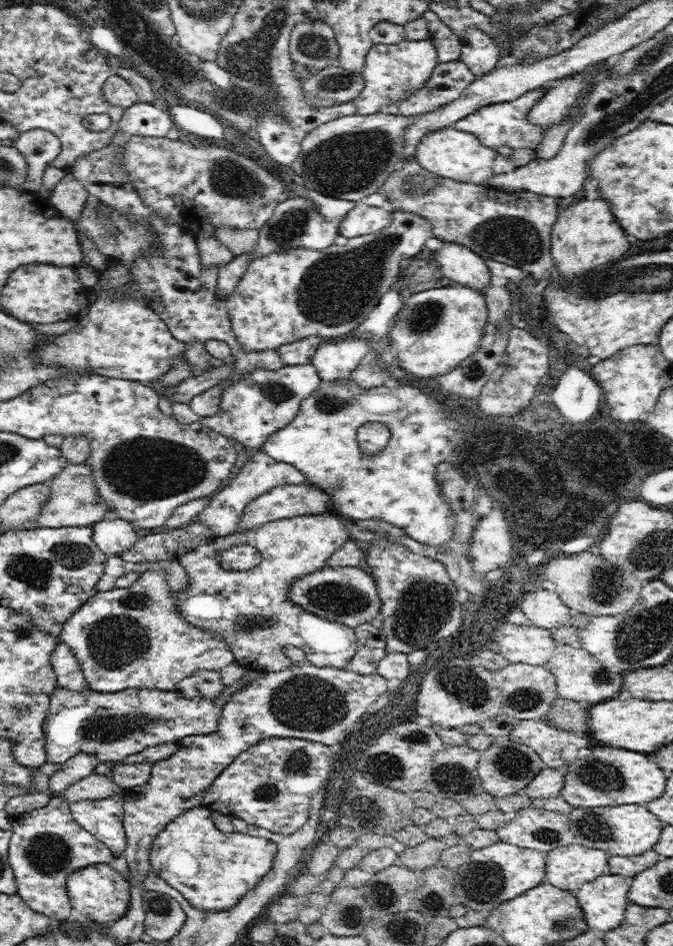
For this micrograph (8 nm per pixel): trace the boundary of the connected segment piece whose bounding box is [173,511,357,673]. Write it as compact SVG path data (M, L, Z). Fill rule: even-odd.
M331 511L317 515L298 515L273 521L266 521L256 528L243 533L232 533L223 537L215 537L206 544L183 554L178 559L187 572L188 588L173 593L176 608L190 623L198 628L209 630L214 636L224 639L231 647L236 663L254 672L278 672L291 666L291 659L284 652L286 644L295 645L304 650L305 659L317 667L334 667L344 669L356 652L356 631L338 621L332 622L308 612L290 598L293 582L304 575L312 574L326 565L326 560L349 539L346 523ZM238 542L256 547L261 554L260 564L248 570L228 570L220 568L218 552L222 548L230 548Z

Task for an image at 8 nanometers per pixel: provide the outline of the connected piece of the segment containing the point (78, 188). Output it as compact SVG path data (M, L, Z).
M66 172L62 180L59 180L59 183L51 190L47 201L51 202L65 217L68 217L75 226L88 195L88 189L72 173Z

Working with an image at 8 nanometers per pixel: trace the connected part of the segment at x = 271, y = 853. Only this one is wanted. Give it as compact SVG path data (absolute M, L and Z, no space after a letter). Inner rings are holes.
M198 806L186 810L158 834L152 844L149 860L156 875L164 879L171 888L176 888L192 907L220 911L233 908L250 890L253 890L271 870L276 856L277 845L274 842L237 831L234 834L221 832L214 825L211 811Z

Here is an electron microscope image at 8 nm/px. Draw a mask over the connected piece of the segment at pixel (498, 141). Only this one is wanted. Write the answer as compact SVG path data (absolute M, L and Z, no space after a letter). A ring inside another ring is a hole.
M540 86L540 88L528 90L514 100L482 106L472 114L458 119L453 126L456 130L471 132L487 148L497 149L500 146L508 146L513 150L530 148L535 151L542 142L546 128L539 124L532 124L529 120L529 112L547 90L548 88Z

